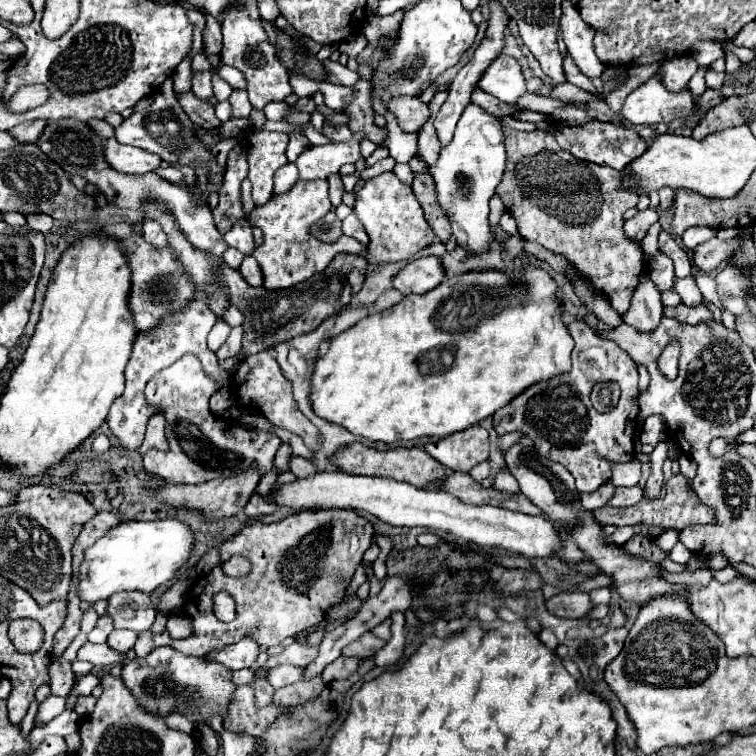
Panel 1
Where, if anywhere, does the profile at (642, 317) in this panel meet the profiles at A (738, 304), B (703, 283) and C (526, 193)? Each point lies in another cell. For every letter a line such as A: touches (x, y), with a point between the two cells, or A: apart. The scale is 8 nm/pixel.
A: apart
B: apart
C: touches (633, 294)

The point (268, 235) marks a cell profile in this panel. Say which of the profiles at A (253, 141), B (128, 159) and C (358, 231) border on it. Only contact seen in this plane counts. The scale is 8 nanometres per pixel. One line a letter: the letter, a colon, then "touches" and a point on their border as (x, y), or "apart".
A: touches (265, 202)
B: apart
C: touches (355, 239)

